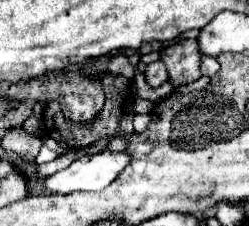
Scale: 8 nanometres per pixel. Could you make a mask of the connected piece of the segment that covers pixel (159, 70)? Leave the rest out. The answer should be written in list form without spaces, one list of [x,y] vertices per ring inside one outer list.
[[[155,61],[155,63],[149,63],[147,69],[145,69],[145,79],[151,87],[159,87],[167,81],[167,69],[165,69],[165,63],[163,61]]]

